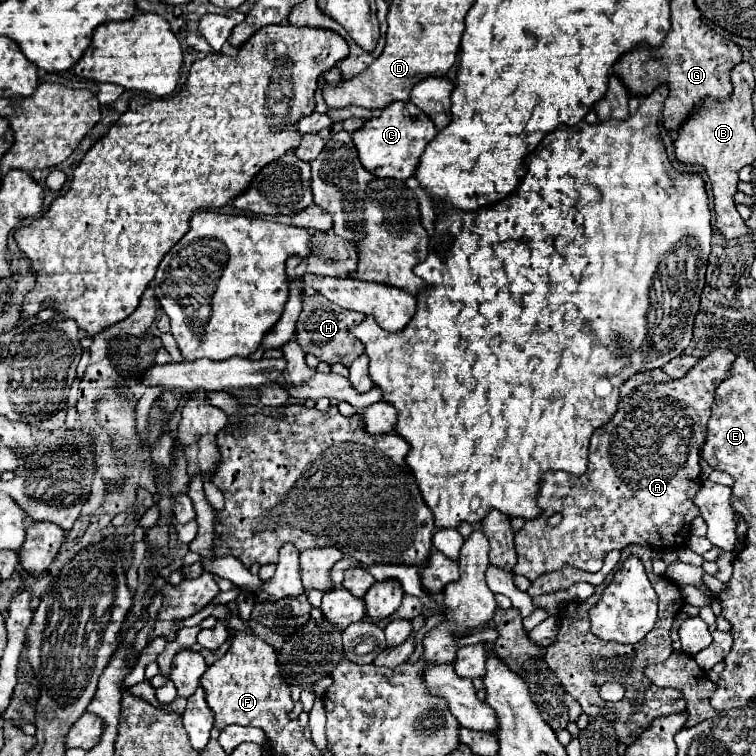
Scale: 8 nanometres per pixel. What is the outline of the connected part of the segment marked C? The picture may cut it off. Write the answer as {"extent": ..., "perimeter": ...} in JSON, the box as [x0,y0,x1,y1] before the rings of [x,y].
{"extent":[351,102,437,180],"perimeter":[[[395,102],[389,104],[377,118],[367,120],[361,130],[353,132],[351,138],[367,172],[375,174],[377,178],[407,180],[415,174],[419,158],[435,134],[437,130],[425,112],[411,102]]]}

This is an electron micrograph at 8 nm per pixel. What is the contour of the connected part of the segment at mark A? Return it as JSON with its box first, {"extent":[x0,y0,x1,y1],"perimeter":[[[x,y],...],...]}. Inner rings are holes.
{"extent":[513,350,735,582],"perimeter":[[[715,350],[701,358],[687,376],[663,384],[643,384],[633,390],[631,396],[621,398],[619,410],[605,426],[593,432],[589,448],[589,470],[583,476],[569,476],[565,472],[543,474],[539,506],[543,514],[535,520],[527,520],[525,526],[515,534],[517,566],[513,574],[521,574],[531,582],[547,572],[555,572],[563,566],[573,566],[585,572],[597,572],[603,566],[603,558],[613,548],[625,548],[629,544],[641,544],[647,548],[673,548],[685,546],[691,530],[693,518],[699,516],[697,506],[693,506],[693,494],[701,486],[699,478],[699,454],[705,438],[705,426],[711,416],[711,404],[719,382],[731,376],[731,366],[735,362],[731,350]],[[561,514],[557,526],[549,526],[547,518]]]}

